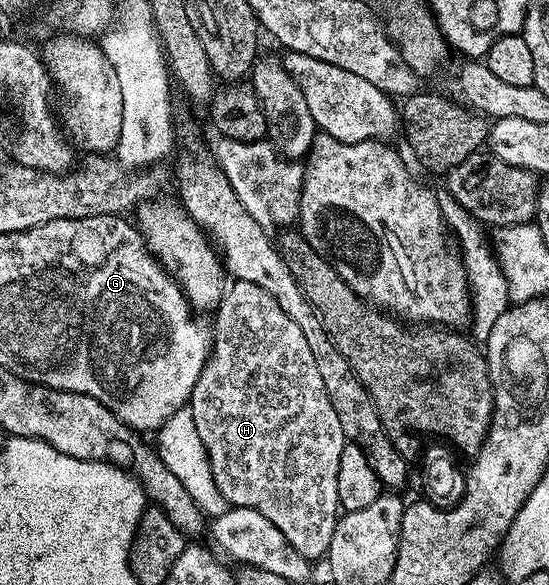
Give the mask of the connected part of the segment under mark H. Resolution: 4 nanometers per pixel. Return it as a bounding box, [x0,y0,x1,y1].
[190,281,346,560]

